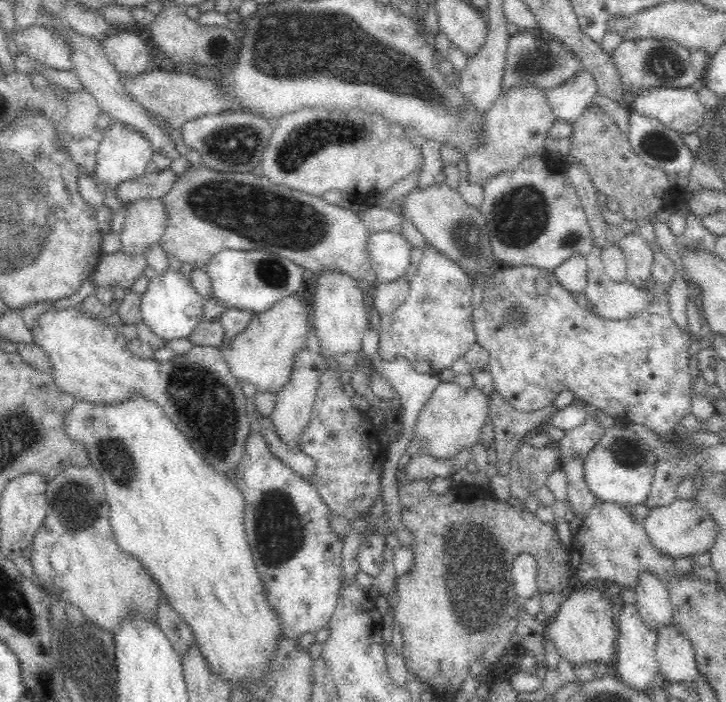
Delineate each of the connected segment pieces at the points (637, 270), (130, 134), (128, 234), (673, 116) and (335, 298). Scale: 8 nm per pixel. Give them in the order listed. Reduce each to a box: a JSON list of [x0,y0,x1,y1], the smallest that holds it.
[[617,229,654,288],[96,122,154,188],[117,199,167,254],[630,87,706,134],[312,269,369,364]]

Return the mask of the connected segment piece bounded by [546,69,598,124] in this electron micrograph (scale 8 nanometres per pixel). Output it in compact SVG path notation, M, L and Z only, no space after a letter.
M586 69L570 82L546 90L554 120L566 120L572 124L588 106L593 104L597 92L596 79L592 77L592 73L586 72Z

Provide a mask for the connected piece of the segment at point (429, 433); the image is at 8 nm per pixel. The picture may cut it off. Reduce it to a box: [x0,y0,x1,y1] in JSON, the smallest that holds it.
[413,381,490,460]

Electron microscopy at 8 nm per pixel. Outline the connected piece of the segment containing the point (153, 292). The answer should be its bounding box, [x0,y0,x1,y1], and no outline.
[140,270,206,342]

